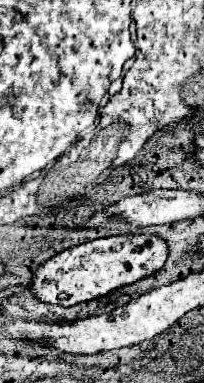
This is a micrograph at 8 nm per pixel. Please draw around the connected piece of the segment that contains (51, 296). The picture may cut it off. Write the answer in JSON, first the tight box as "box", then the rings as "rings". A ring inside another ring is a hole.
{"box":[32,233,166,307],"rings":[[[128,233],[86,241],[82,245],[64,249],[62,253],[50,257],[44,265],[40,265],[32,281],[32,293],[44,303],[58,303],[64,307],[76,305],[82,301],[90,301],[94,297],[102,297],[112,289],[136,283],[138,279],[154,275],[164,267],[166,259],[166,241],[158,235]]]}

